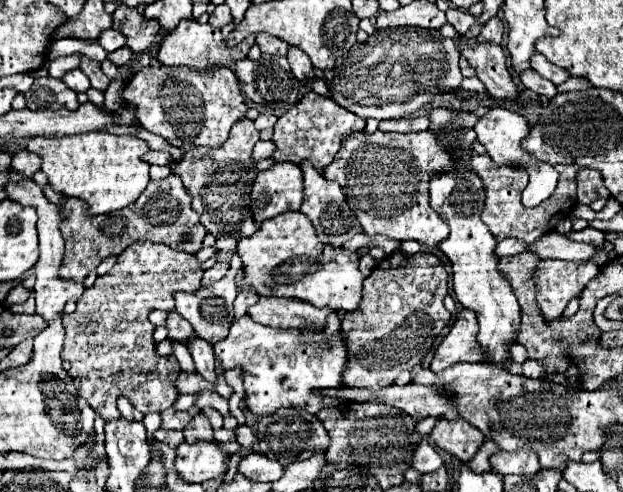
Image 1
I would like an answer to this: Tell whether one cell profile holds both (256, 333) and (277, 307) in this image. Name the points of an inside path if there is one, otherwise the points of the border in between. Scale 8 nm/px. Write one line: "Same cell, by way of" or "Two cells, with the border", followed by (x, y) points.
Two cells, with the border (247, 313), (256, 322), (270, 328), (305, 329), (310, 327), (315, 330), (324, 329), (325, 319), (331, 313), (336, 312)

